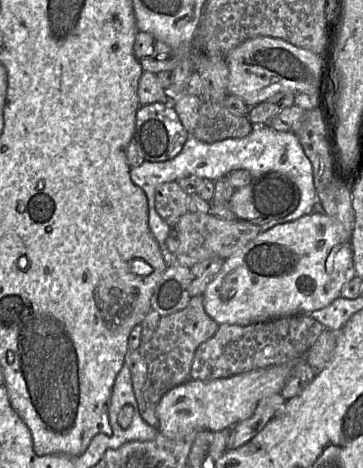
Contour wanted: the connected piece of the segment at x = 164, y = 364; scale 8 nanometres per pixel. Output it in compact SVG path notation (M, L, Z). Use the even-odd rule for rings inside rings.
M197 295L191 297L183 310L161 316L150 341L140 343L134 351L128 350L125 363L131 373L140 416L148 425L158 429L157 404L169 390L190 379L196 349L216 333L218 326L219 324L205 312L203 296Z

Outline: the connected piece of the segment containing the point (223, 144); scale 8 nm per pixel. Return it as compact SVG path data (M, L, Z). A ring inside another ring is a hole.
M253 125L252 132L246 137L227 138L214 143L205 143L189 135L183 149L173 159L161 162L145 160L140 166L133 167L130 170L132 182L139 186L147 196L149 229L163 251L167 250L165 241L169 235L170 226L161 218L155 208L157 186L188 176L216 181L227 176L229 172L238 169L249 171L253 178L271 171L282 173L294 182L299 191L299 203L296 209L285 217L258 225L261 232L267 231L278 224L294 221L314 211L317 194L314 188L313 169L296 134L278 131L268 125Z

